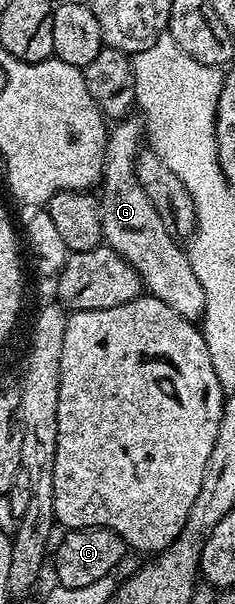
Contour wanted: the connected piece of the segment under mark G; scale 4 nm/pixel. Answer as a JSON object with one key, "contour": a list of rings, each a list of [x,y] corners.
{"contour":[[[132,119],[113,123],[104,147],[104,193],[98,196],[104,238],[107,247],[113,248],[139,274],[147,295],[166,302],[174,314],[182,314],[182,318],[196,322],[206,310],[206,294],[190,266],[187,251],[176,245],[179,244],[177,237],[162,222],[154,202],[146,198],[146,190],[138,186],[136,156],[145,143],[146,128],[139,119]]]}

